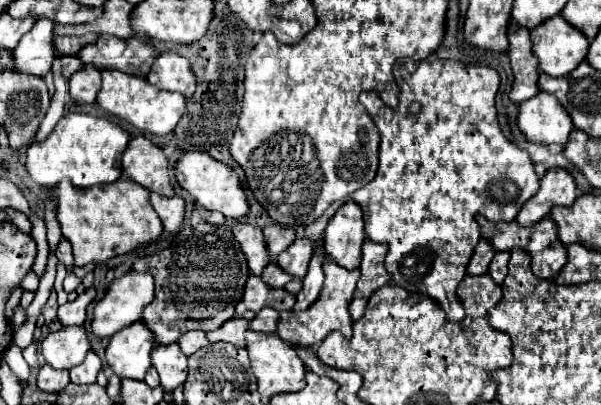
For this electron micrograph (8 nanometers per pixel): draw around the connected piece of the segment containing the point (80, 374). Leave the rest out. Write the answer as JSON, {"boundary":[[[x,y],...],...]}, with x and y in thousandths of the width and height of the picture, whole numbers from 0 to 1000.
{"boundary":[[[153,867],[143,877],[143,886],[116,911],[116,941],[126,951],[150,951],[160,946],[160,926],[170,911],[170,891],[163,877],[156,877]]]}

